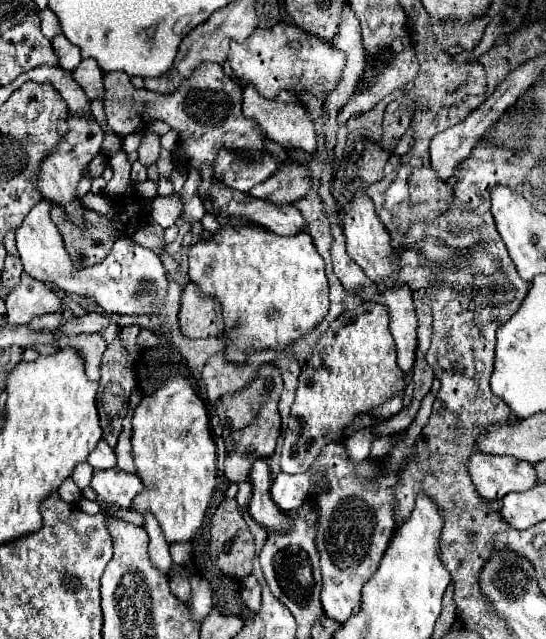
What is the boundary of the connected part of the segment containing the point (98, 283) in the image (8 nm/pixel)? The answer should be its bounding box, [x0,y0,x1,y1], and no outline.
[17,202,169,316]

